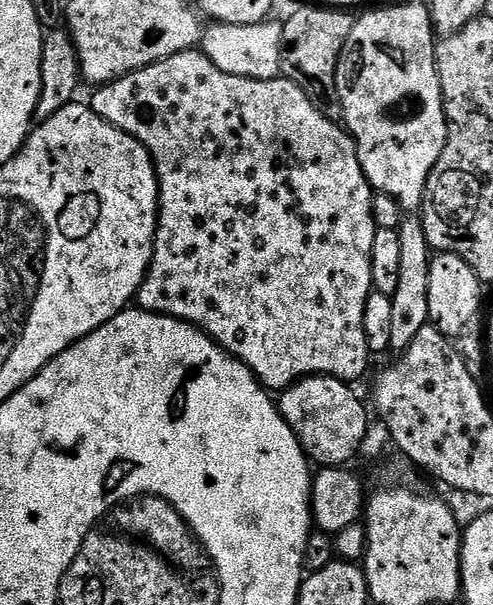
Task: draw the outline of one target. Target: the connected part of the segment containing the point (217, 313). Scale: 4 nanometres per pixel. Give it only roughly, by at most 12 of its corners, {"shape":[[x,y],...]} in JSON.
{"shape":[[198,49],[91,110],[159,177],[137,295],[268,391],[373,358],[373,191]]}

